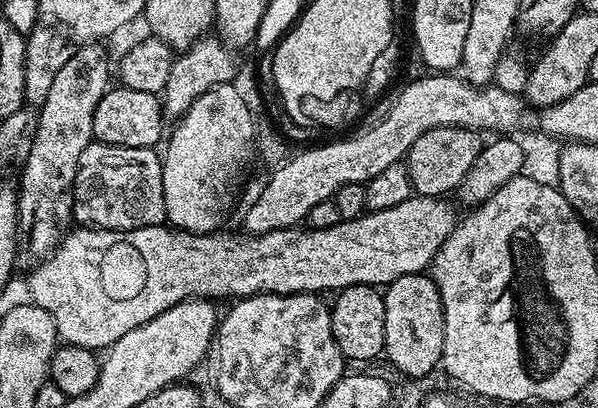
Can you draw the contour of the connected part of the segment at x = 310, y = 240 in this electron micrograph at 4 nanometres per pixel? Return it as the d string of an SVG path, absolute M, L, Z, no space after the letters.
M413 194L412 198L402 201L402 205L394 205L394 209L368 211L356 219L345 219L330 229L313 231L295 226L261 235L195 235L178 231L171 225L133 231L107 231L101 227L76 225L37 267L27 272L28 291L32 294L29 296L31 302L50 313L57 336L64 343L99 352L112 347L118 337L126 337L130 329L146 325L146 321L158 317L158 313L166 313L166 309L187 299L217 301L227 295L339 293L345 287L363 283L368 287L387 285L398 277L427 272L433 257L458 222L458 214L448 201L444 197Z

